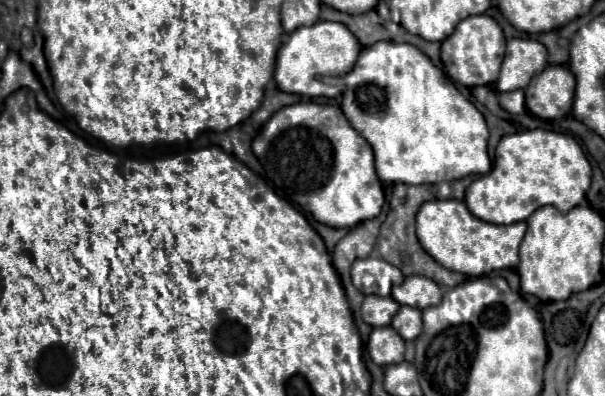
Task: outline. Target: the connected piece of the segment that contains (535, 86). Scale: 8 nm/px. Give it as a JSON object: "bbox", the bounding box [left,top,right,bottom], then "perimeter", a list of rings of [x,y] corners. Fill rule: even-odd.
{"bbox":[526,66,576,120],"perimeter":[[[546,66],[526,86],[526,106],[532,114],[544,120],[564,118],[574,100],[576,80],[566,66]]]}

